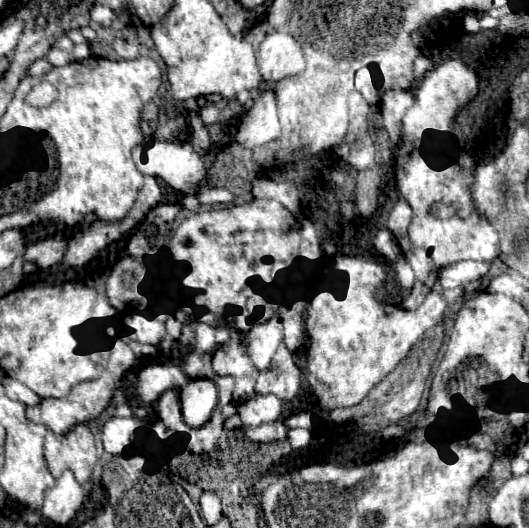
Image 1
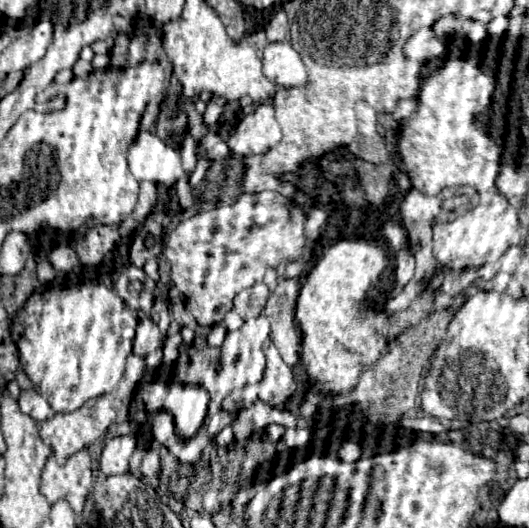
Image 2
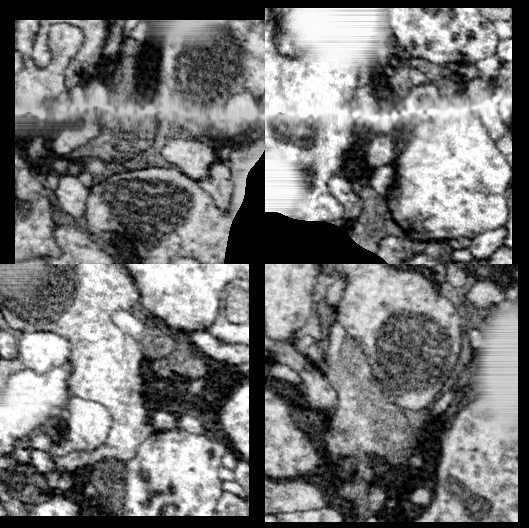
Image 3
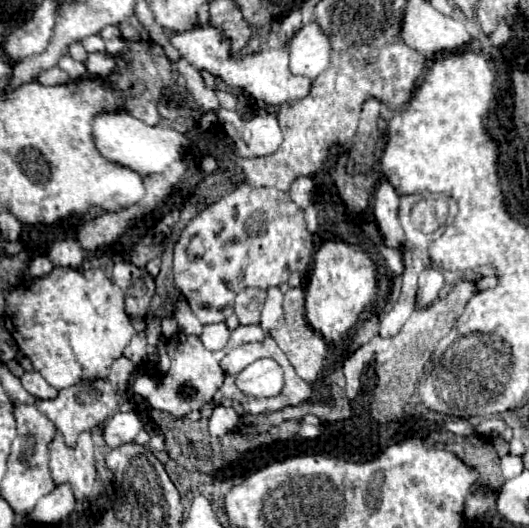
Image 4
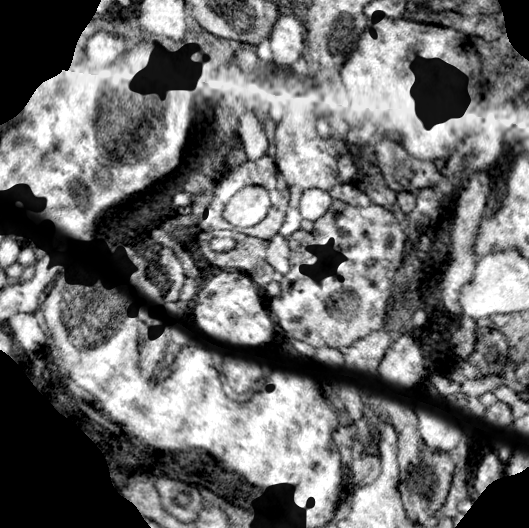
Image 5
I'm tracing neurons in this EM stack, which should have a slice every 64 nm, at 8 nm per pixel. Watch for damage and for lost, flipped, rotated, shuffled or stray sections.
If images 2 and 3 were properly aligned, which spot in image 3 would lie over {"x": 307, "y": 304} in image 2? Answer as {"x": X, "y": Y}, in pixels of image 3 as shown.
{"x": 270, "y": 467}

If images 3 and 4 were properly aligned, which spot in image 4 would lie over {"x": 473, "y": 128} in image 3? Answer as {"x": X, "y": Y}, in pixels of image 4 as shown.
{"x": 125, "y": 328}

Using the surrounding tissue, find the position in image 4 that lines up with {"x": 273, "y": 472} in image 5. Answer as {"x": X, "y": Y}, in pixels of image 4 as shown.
{"x": 477, "y": 138}

